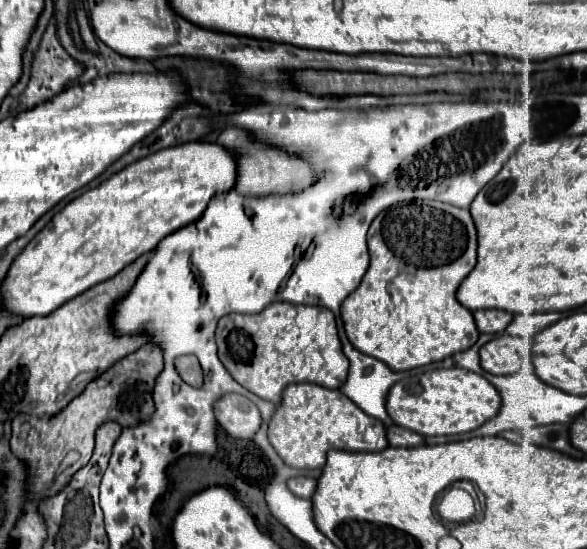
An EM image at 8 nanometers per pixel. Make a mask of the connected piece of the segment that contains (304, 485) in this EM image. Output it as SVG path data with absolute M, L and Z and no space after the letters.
M292 477L292 479L288 479L288 489L302 499L310 499L316 491L316 485L318 485L318 481L312 479L312 477Z

